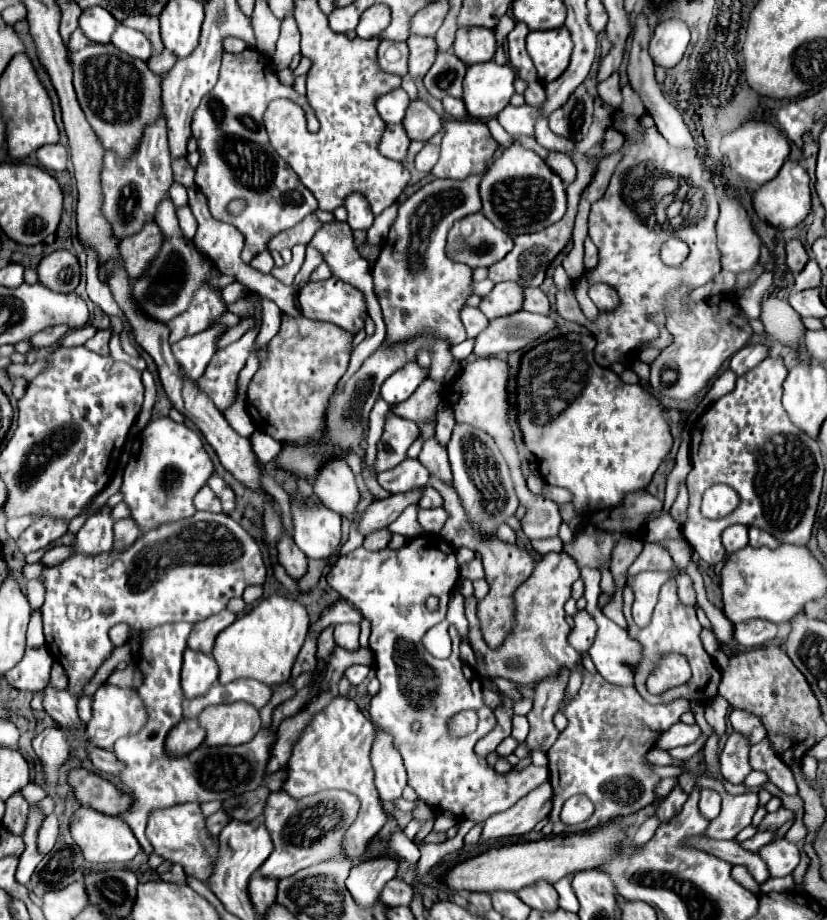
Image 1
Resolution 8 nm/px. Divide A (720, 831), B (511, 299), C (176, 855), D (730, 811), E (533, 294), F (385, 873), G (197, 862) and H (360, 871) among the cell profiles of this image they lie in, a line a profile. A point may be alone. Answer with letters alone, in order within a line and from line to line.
A D
B
C G
E
F H

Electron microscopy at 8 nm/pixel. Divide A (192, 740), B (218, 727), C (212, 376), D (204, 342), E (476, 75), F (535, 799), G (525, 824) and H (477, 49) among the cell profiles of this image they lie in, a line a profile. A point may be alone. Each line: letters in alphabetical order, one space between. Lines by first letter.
A
B
C
D
E
F G
H

